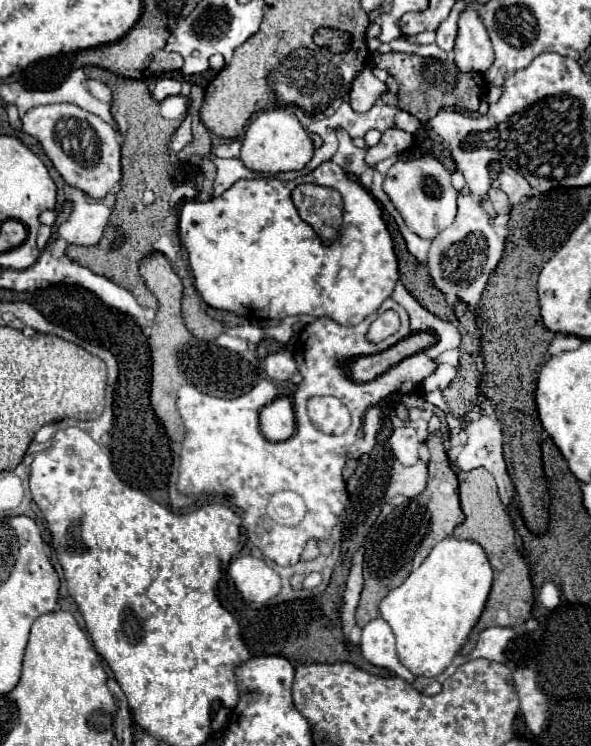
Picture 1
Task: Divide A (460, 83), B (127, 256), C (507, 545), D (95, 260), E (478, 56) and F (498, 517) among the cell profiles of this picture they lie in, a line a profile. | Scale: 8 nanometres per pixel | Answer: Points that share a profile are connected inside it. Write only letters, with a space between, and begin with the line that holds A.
A
B D
C F
E

